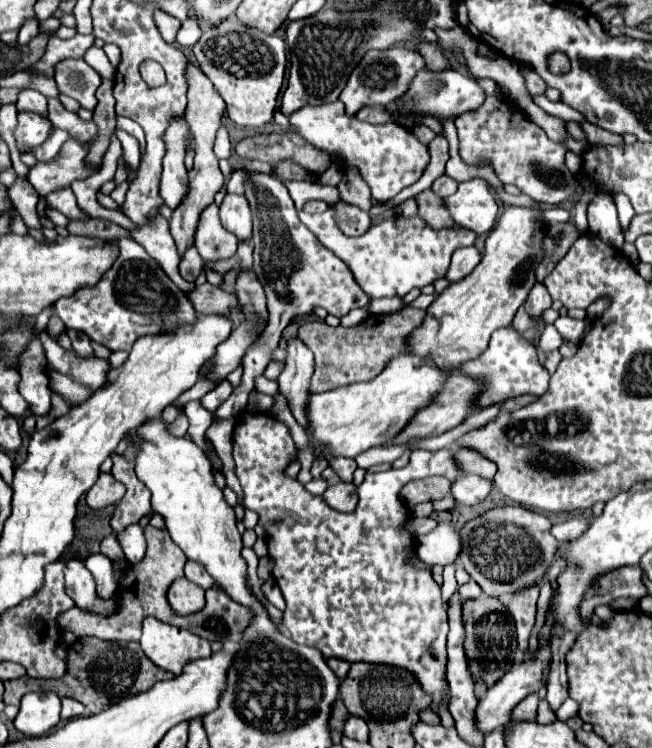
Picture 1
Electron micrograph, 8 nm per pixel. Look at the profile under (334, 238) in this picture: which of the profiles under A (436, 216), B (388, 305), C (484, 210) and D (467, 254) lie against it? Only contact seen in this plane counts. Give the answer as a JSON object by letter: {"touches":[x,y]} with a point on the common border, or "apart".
{"A":{"touches":[433,226]},"B":{"touches":[387,296]},"C":{"touches":[467,227]},"D":{"touches":[451,256]}}

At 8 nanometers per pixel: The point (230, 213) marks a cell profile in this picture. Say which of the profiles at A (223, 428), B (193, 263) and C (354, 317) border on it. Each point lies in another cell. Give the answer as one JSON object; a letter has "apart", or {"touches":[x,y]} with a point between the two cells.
{"A":"apart","B":"apart","C":"apart"}

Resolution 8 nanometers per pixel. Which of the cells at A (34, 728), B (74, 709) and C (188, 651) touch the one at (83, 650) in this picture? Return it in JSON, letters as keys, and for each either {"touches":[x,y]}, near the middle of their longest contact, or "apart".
{"A":{"touches":[40,690]},"B":{"touches":[77,701]},"C":{"touches":[153,662]}}

